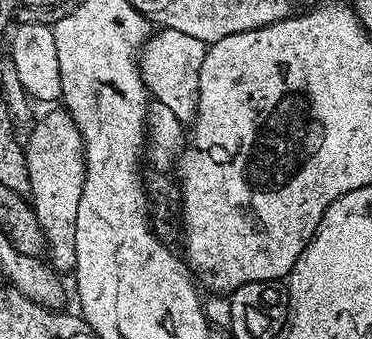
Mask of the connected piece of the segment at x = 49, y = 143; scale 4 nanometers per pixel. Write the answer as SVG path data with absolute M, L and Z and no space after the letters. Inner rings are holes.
M63 109L41 118L25 141L31 191L29 194L43 226L51 269L69 275L75 267L75 224L85 180L85 149L74 119Z

